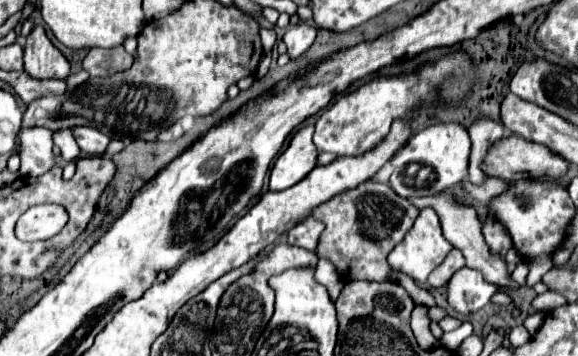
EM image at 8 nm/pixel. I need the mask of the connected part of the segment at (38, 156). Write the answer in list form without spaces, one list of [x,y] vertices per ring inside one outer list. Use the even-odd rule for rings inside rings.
[[[34,128],[20,132],[22,152],[20,152],[20,174],[22,176],[40,176],[54,168],[56,160],[52,154],[50,130]]]

